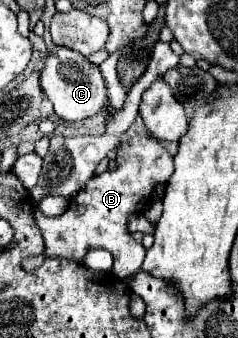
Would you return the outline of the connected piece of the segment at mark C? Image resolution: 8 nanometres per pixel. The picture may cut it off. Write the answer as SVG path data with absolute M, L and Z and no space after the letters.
M65 47L53 49L53 55L47 59L45 69L41 71L41 87L47 99L53 103L57 117L67 123L83 121L101 113L109 101L107 87L99 67L89 63L81 53L65 49Z

